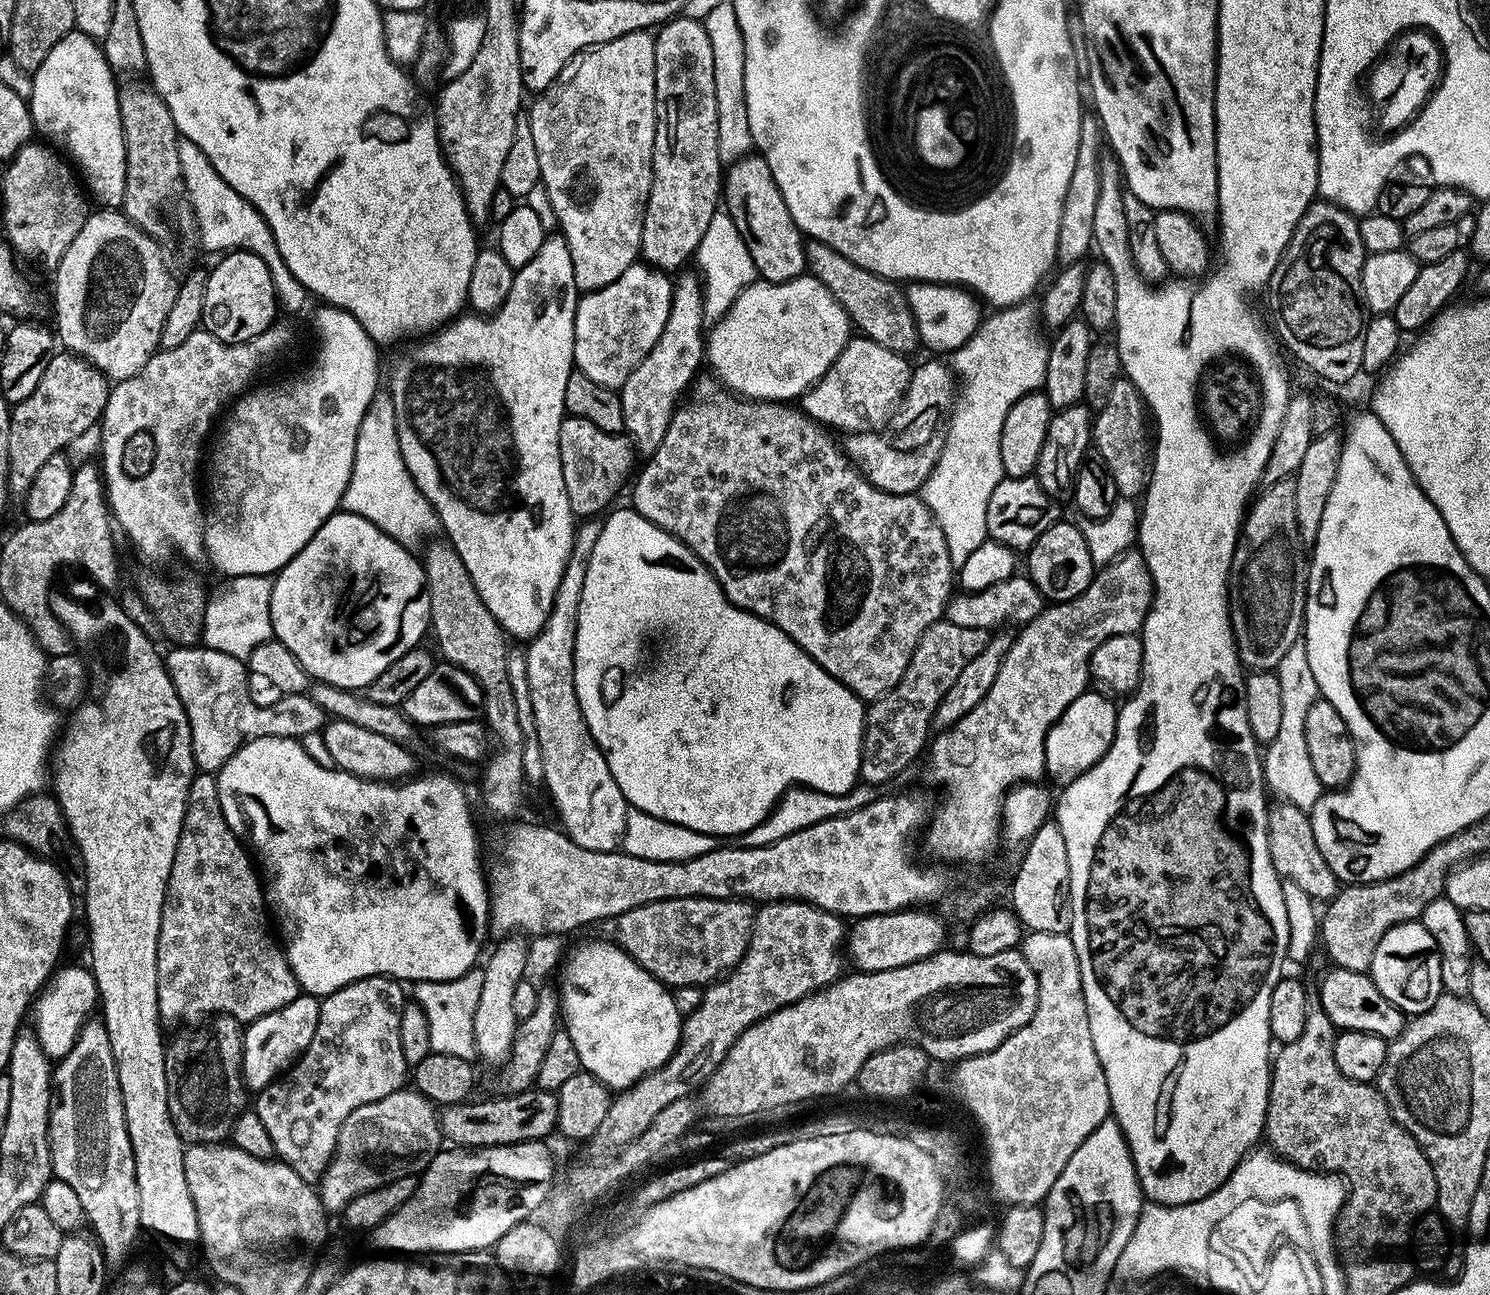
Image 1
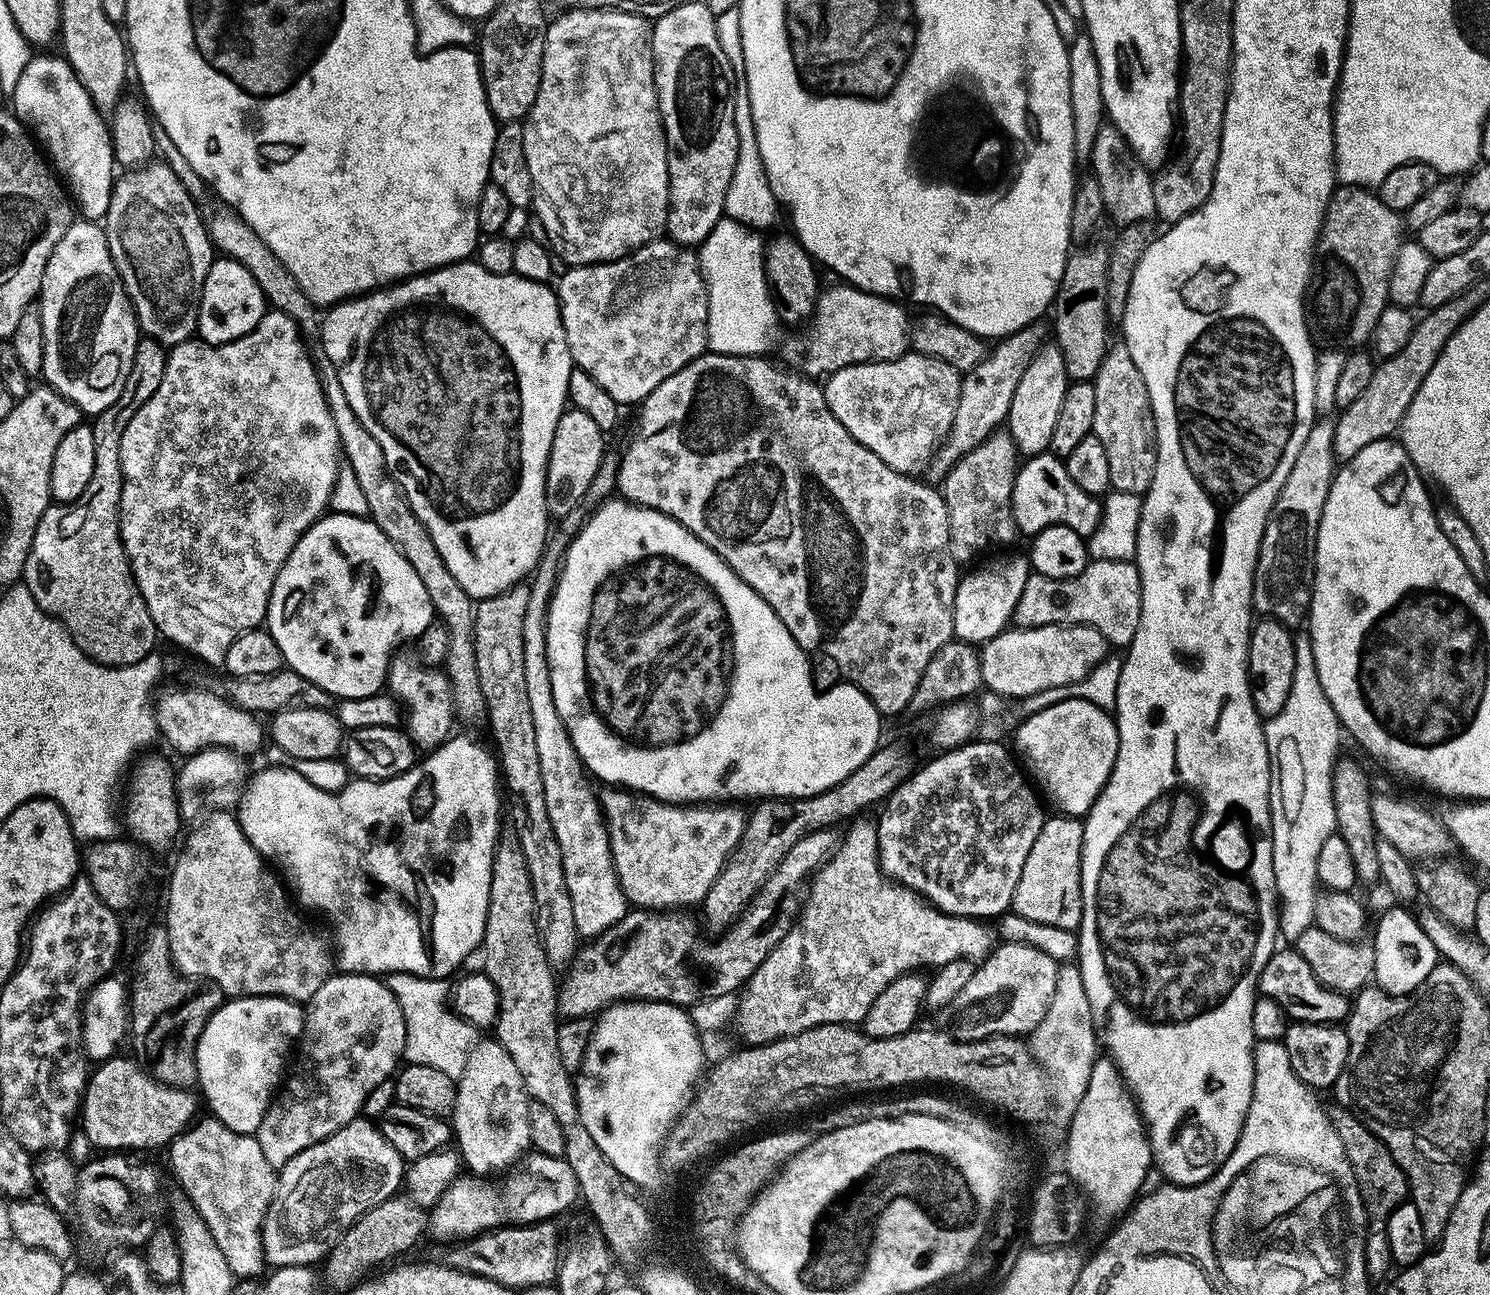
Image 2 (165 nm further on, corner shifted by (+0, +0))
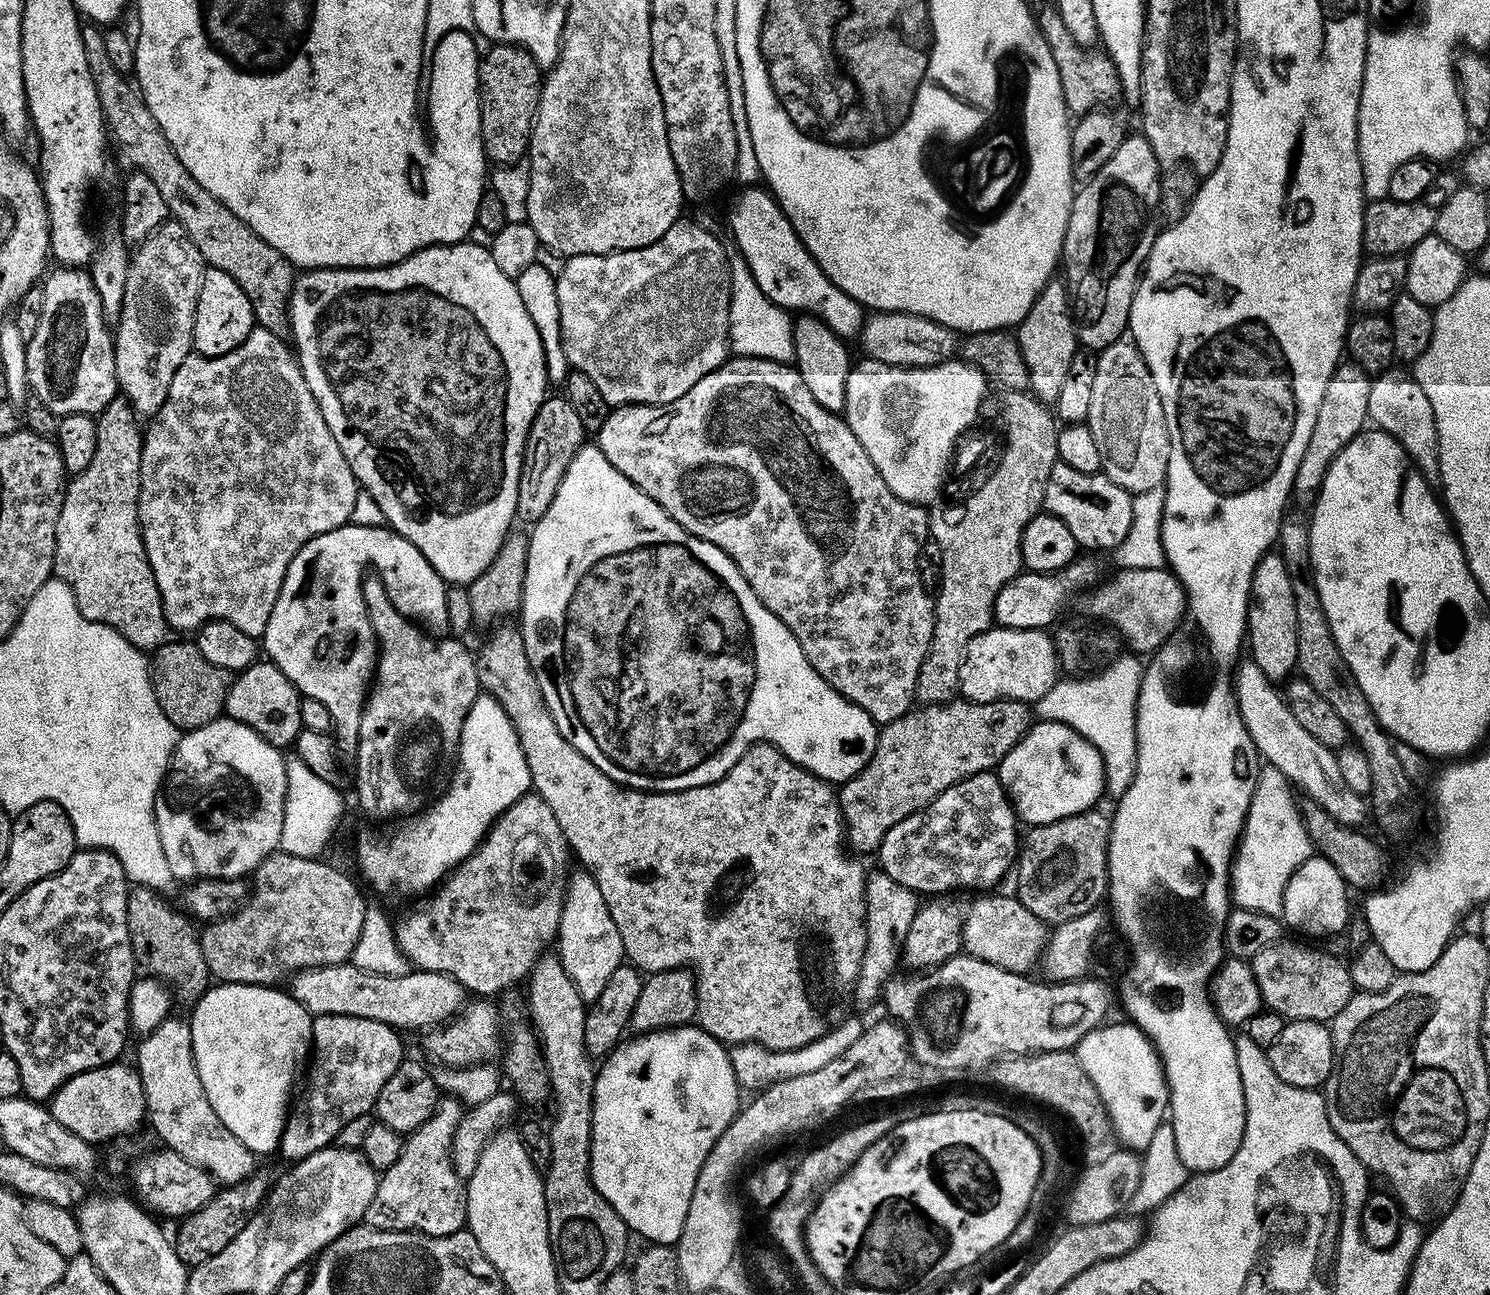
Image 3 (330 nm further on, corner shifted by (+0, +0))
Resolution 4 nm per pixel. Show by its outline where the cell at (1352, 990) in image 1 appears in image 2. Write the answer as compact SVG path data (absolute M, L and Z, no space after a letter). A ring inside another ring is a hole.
M1291 947L1284 950L1280 948L1272 953L1260 975L1258 990L1263 997L1278 1002L1289 1019L1297 1023L1333 1025L1345 1021L1350 1014L1349 997L1321 985L1310 964Z

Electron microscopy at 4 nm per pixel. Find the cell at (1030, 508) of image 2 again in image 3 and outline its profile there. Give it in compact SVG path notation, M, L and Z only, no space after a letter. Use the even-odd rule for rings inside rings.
M1057 462L1054 470L1050 470L1050 478L1046 482L1043 511L1049 516L1057 516L1062 522L1066 522L1066 530L1074 534L1076 543L1081 549L1114 550L1130 530L1132 498L1133 493L1110 482L1110 478L1105 476L1103 471L1082 474L1082 470L1074 470L1074 466Z

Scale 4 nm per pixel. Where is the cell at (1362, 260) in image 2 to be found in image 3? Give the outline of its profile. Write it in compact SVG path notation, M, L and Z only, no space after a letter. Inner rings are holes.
M1459 171L1444 172L1437 175L1436 183L1422 200L1397 202L1391 198L1373 200L1364 210L1364 247L1372 256L1395 256L1407 253L1422 238L1433 235L1436 231L1436 219L1440 207L1448 201L1449 192L1456 192L1462 187Z

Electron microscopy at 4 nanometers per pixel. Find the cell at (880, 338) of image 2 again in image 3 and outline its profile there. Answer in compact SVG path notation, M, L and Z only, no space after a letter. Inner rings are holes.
M876 312L865 319L858 343L864 347L863 355L883 364L897 364L900 368L929 368L944 364L958 352L958 336L945 324L915 316L909 312Z

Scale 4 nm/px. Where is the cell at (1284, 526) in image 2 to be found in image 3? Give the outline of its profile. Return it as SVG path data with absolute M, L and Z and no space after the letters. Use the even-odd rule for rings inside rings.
M1341 362L1332 371L1326 394L1322 394L1322 406L1318 406L1314 430L1310 430L1310 442L1306 442L1306 454L1302 454L1302 462L1298 462L1298 470L1292 483L1292 496L1300 499L1305 506L1316 503L1316 495L1319 494L1322 482L1326 478L1326 470L1330 470L1334 458L1338 458L1340 451L1358 433L1365 431L1369 423L1372 381L1373 377L1369 376L1367 370L1355 362Z

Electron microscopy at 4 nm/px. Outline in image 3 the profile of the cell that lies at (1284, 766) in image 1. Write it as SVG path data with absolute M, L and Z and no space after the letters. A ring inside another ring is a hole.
M1269 763L1261 767L1254 794L1250 798L1250 810L1244 819L1238 853L1234 858L1234 900L1241 909L1279 917L1284 911L1284 891L1294 870L1298 870L1298 866L1302 866L1302 862L1306 862L1314 854L1312 839L1304 825L1304 813L1301 805L1296 805L1296 796L1292 790L1294 791L1293 785L1282 771Z

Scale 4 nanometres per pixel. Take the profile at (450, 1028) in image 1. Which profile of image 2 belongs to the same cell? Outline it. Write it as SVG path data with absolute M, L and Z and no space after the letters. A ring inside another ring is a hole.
M405 972L389 973L385 984L402 1006L406 1018L407 1046L405 1057L409 1063L434 1066L453 1079L463 1075L469 1054L478 1043L478 1030L468 1020L462 1019L449 1005L444 1004L450 996L450 986L443 980L426 979Z

